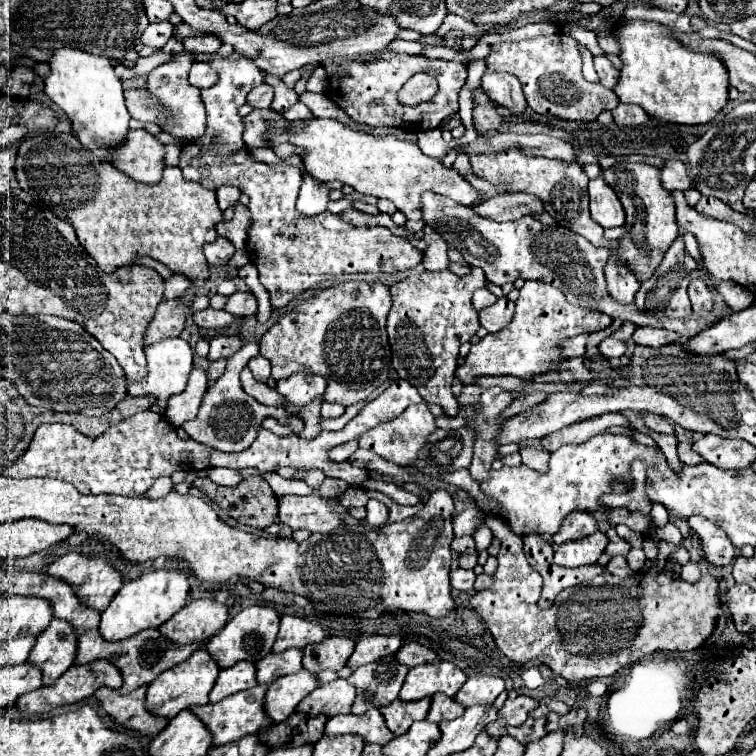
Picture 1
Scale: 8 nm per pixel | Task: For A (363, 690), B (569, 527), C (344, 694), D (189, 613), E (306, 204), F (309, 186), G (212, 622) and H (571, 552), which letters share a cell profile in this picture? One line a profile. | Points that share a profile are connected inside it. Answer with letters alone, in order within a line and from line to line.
A
B
C
D G
E F
H

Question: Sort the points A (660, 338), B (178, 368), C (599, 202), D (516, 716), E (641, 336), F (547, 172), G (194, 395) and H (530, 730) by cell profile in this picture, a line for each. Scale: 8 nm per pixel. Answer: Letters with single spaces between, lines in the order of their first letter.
A E
B
C
D
F
G
H

